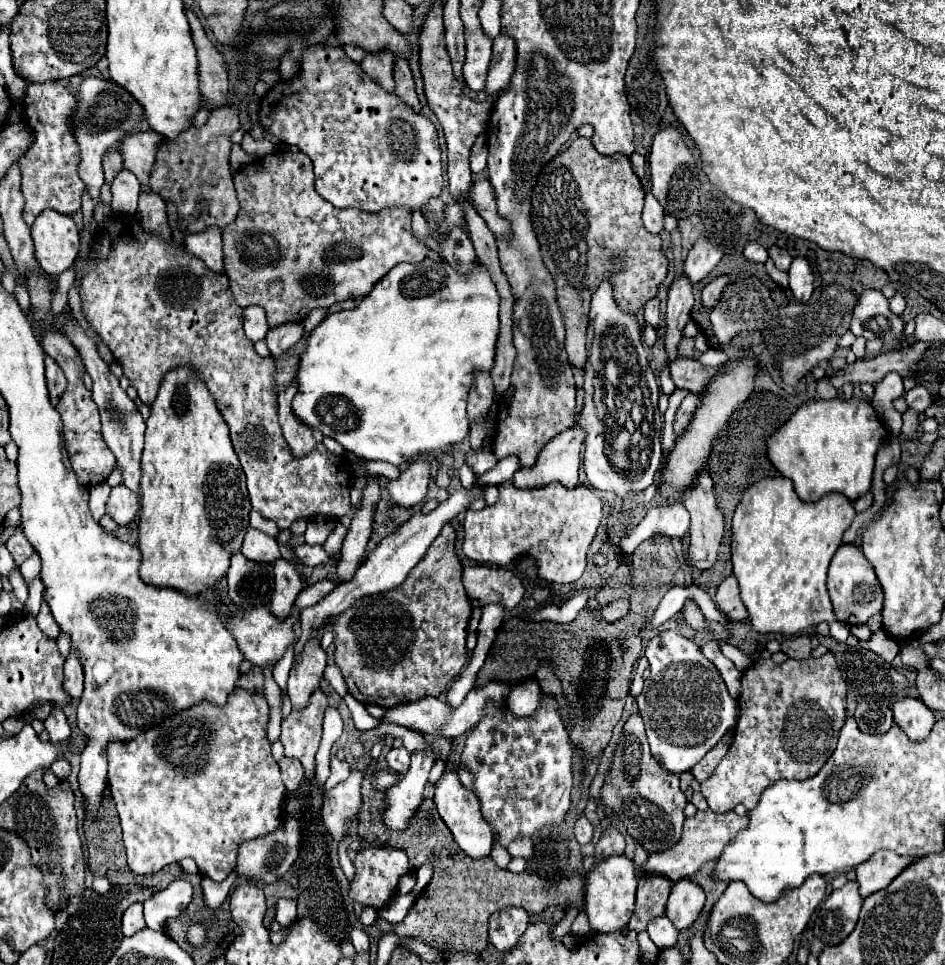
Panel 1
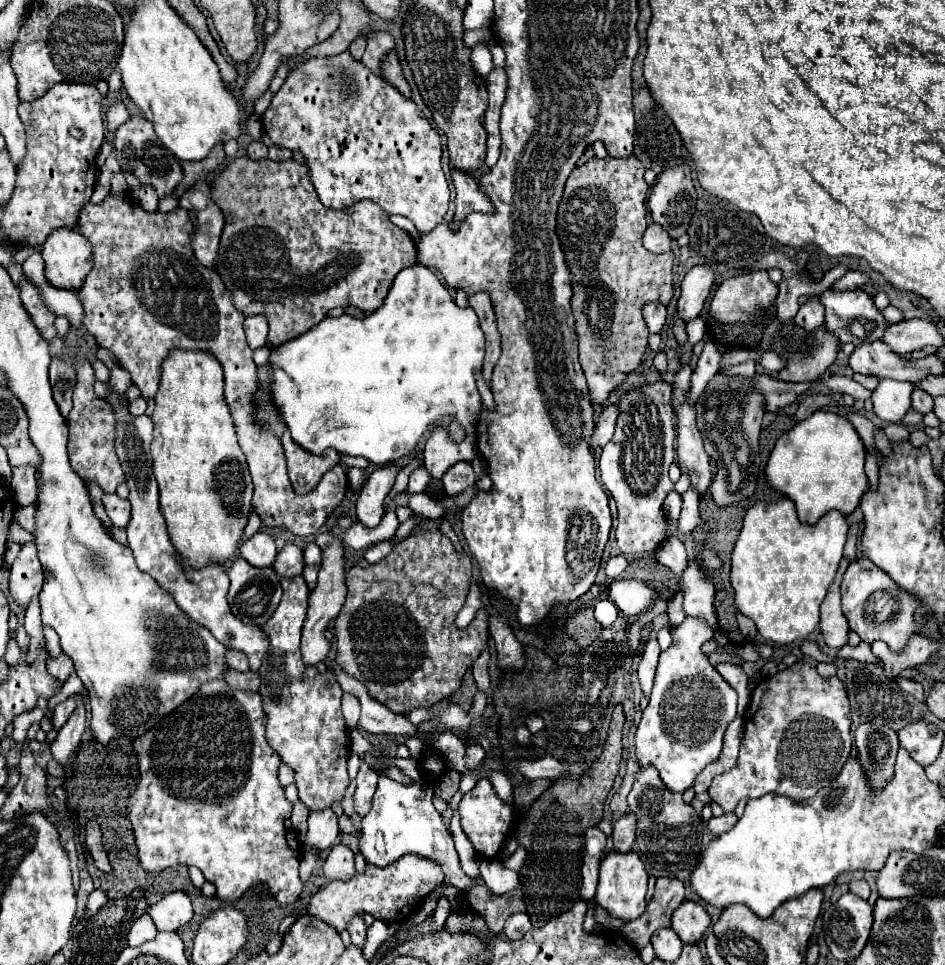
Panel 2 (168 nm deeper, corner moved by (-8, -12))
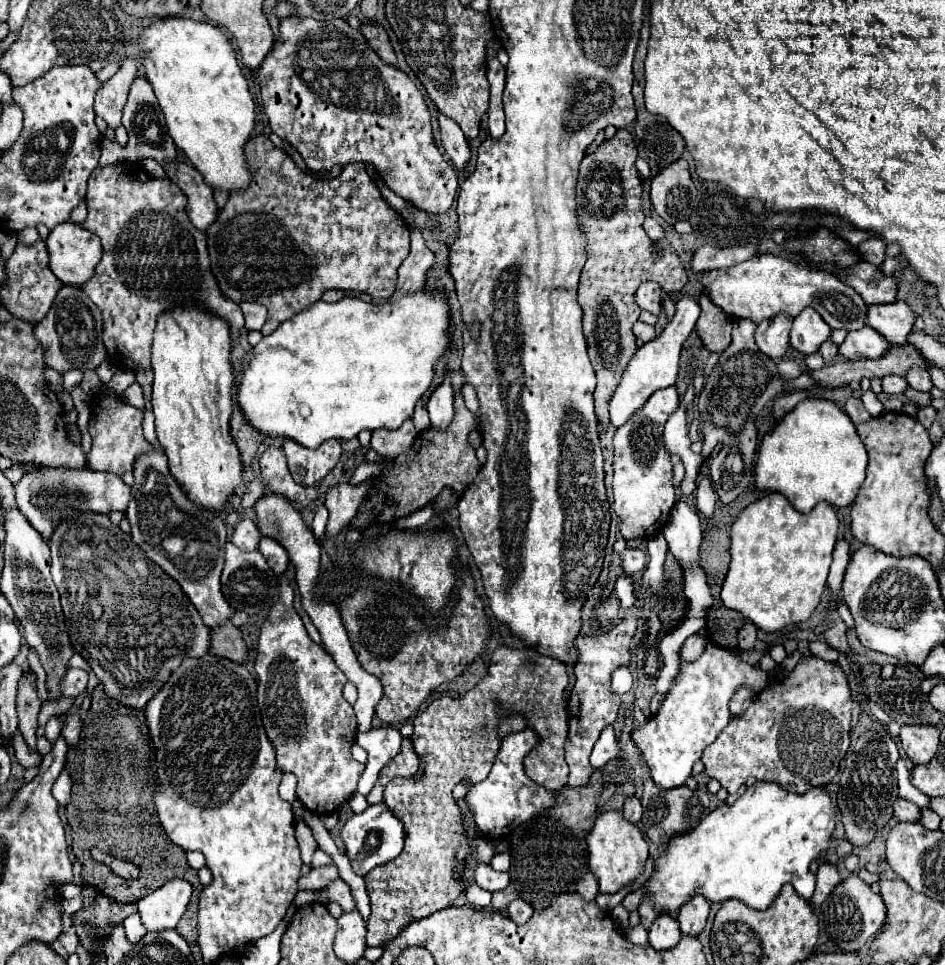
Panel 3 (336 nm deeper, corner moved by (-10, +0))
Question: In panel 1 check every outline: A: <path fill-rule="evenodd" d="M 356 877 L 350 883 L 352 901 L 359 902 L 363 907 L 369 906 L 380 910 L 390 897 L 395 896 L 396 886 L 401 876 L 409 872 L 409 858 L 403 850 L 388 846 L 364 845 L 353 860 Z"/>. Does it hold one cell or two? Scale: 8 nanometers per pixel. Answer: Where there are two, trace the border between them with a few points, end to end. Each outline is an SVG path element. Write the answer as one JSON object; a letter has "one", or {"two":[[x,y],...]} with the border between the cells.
{"A":"one"}

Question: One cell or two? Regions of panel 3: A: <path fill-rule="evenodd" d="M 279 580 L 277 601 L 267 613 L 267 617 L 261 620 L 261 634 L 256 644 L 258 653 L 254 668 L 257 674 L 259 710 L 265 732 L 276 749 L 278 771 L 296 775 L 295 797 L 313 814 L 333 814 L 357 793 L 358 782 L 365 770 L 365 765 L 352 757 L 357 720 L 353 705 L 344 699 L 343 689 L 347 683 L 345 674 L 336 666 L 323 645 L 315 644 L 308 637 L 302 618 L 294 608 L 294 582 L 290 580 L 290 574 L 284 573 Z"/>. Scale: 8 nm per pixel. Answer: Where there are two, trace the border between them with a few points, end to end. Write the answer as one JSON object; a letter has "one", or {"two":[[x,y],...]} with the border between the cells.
{"A":"one"}

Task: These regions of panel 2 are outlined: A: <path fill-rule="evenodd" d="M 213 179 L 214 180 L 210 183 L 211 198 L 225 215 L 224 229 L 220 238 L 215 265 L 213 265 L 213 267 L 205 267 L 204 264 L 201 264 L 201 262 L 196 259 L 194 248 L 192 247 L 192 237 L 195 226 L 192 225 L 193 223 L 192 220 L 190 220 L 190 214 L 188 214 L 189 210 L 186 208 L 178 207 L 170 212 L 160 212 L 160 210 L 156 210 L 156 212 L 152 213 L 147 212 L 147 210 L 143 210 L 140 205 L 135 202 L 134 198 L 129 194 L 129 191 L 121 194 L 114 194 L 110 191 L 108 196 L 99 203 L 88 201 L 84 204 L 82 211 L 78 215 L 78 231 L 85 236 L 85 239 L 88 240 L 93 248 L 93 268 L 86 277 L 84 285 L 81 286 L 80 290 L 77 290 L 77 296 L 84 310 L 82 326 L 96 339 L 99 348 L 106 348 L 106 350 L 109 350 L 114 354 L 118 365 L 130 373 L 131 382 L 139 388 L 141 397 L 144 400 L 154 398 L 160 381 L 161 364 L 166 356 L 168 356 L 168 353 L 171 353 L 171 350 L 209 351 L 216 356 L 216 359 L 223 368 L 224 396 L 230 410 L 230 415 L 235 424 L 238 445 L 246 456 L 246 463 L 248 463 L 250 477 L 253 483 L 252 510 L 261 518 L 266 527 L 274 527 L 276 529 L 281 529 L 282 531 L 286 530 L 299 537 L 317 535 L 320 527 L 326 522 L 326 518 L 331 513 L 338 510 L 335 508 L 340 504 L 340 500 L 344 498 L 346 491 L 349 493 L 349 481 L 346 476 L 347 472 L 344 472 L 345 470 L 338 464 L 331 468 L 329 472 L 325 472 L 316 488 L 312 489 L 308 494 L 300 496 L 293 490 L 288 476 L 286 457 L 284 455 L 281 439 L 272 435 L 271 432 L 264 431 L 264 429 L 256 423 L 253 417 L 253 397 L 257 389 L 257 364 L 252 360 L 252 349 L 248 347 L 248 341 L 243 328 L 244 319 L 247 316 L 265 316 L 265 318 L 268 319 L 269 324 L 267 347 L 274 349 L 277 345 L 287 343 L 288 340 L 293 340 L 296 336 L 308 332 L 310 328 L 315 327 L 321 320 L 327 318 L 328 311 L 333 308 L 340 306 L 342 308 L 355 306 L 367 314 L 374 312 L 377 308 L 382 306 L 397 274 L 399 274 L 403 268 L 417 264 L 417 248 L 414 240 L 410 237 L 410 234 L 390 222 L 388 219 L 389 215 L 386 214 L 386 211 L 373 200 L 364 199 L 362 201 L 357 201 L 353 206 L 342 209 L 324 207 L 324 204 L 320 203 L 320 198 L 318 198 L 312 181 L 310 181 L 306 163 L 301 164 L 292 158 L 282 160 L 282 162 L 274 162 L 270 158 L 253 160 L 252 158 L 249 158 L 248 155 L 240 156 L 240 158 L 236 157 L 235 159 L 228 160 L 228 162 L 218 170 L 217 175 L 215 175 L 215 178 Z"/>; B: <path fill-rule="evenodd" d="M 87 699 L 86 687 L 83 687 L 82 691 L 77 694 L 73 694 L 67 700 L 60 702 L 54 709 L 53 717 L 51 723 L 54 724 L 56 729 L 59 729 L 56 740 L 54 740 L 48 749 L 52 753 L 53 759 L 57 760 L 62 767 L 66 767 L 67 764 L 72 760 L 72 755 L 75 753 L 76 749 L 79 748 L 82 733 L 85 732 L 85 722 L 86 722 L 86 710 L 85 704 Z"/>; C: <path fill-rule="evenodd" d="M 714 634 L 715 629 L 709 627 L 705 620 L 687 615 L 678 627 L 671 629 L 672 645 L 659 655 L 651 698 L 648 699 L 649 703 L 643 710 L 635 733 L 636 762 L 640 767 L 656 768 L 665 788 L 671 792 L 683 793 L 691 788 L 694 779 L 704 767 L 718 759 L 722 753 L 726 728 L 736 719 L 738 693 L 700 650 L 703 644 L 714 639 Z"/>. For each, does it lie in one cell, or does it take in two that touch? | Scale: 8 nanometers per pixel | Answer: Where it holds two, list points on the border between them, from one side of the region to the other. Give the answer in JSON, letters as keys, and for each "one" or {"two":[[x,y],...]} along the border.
{"A":{"two":[[213,267],[222,280],[223,286],[231,294],[231,303],[245,316]]},"B":{"two":[[77,694],[78,702],[76,707],[58,728]]},"C":"one"}

